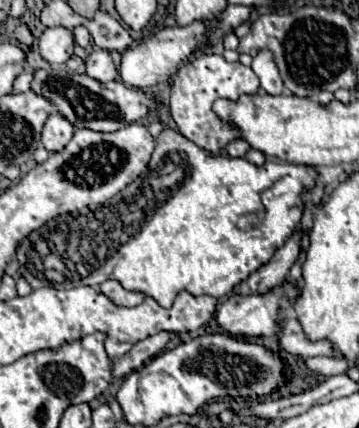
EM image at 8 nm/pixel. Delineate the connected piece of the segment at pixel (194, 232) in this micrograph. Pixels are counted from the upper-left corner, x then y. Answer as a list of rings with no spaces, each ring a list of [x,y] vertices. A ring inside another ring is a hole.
[[[164,128],[162,134],[156,138],[156,148],[154,148],[152,160],[148,164],[148,176],[146,178],[140,176],[134,184],[130,184],[114,200],[108,200],[102,206],[98,206],[94,210],[94,214],[84,214],[84,216],[62,214],[62,216],[56,216],[50,222],[46,222],[42,228],[32,230],[32,234],[28,234],[28,238],[24,238],[20,242],[20,248],[16,250],[18,276],[22,276],[34,290],[48,288],[48,286],[54,286],[58,290],[76,288],[76,286],[100,286],[104,280],[112,278],[112,280],[118,280],[130,292],[140,292],[148,298],[154,298],[164,308],[170,308],[176,294],[180,294],[180,292],[190,292],[192,296],[208,294],[208,296],[214,296],[214,298],[230,294],[234,286],[244,282],[254,270],[258,270],[262,264],[266,264],[272,258],[274,250],[278,250],[286,242],[286,238],[296,230],[296,226],[300,224],[300,218],[302,218],[302,208],[304,208],[300,194],[302,194],[304,188],[314,188],[314,184],[316,184],[316,172],[314,172],[312,166],[298,166],[298,164],[288,164],[288,162],[266,160],[266,164],[262,168],[258,168],[258,166],[254,166],[254,164],[250,164],[248,160],[242,160],[242,158],[234,158],[234,166],[232,166],[230,160],[232,158],[226,156],[226,154],[210,156],[202,148],[198,148],[194,142],[184,138],[178,130]]]

